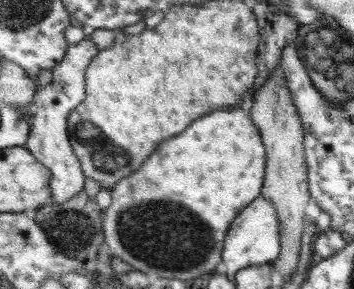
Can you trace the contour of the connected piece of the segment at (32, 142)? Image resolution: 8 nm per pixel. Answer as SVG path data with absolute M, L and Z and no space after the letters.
M85 37L83 41L73 45L65 60L52 69L53 82L38 87L34 100L37 112L34 112L32 133L27 148L53 171L51 200L53 203L64 205L85 190L86 172L80 156L72 145L69 121L73 111L88 98L88 68L100 52L101 50L93 44L90 37Z

